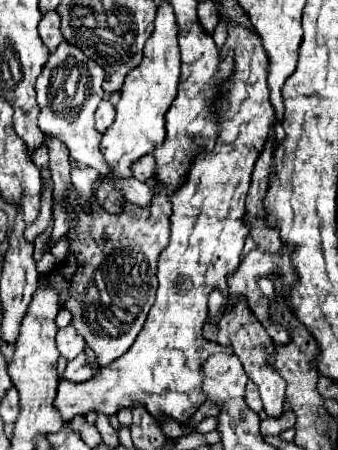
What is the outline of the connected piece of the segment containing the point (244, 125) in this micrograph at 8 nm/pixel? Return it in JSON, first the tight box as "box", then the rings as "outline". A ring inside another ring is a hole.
{"box":[55,24,279,424],"outline":[[[231,24],[223,50],[235,52],[235,74],[227,80],[227,86],[223,86],[225,100],[219,102],[225,122],[215,142],[215,150],[195,158],[189,170],[189,186],[185,184],[175,196],[171,196],[171,242],[159,254],[157,300],[149,310],[135,346],[131,346],[119,362],[101,368],[101,374],[87,382],[59,382],[55,408],[65,422],[89,410],[115,414],[119,408],[131,408],[141,402],[155,420],[167,414],[185,424],[203,404],[203,376],[199,374],[199,366],[215,352],[232,352],[231,346],[223,348],[221,344],[203,338],[203,324],[209,314],[207,298],[213,288],[219,288],[225,294],[227,278],[241,264],[239,256],[249,234],[243,218],[251,172],[269,132],[279,120],[269,102],[269,60],[257,30]]]}

